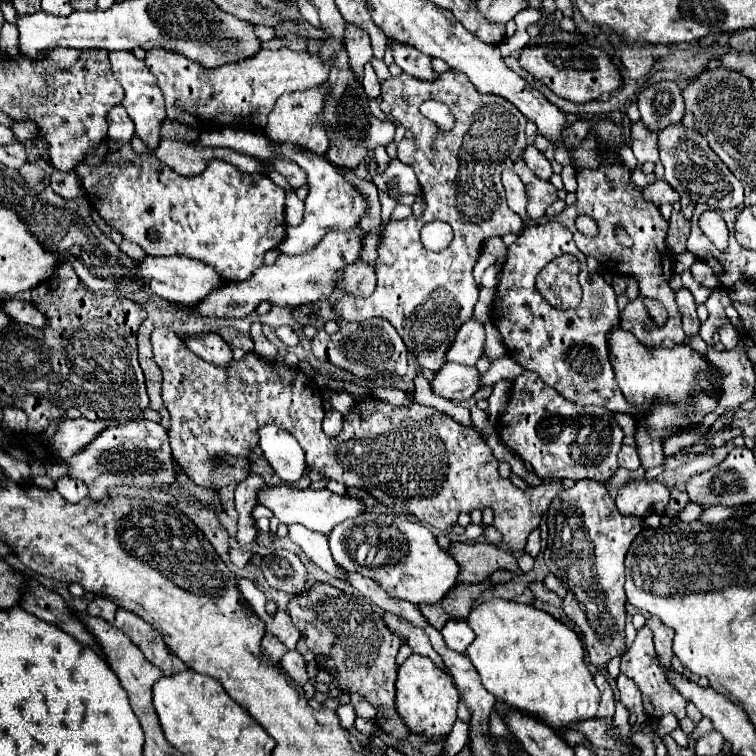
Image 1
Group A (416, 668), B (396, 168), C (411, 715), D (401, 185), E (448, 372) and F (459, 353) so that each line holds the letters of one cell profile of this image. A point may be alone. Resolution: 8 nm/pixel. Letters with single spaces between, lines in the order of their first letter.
A C
B D
E
F

